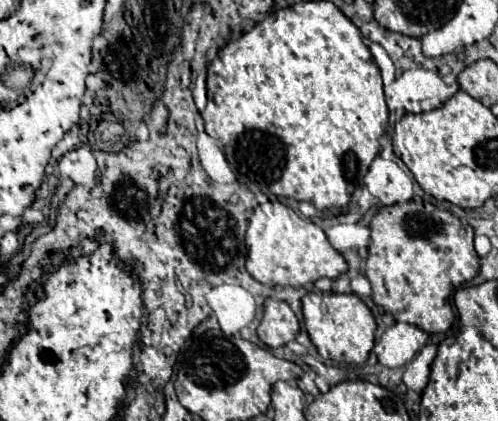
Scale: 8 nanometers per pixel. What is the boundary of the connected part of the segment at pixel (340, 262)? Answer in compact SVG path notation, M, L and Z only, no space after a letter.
M264 203L254 209L246 231L246 247L248 273L264 283L264 285L290 285L304 287L306 283L314 283L320 277L336 279L348 271L348 263L344 257L328 243L326 233L314 225L310 219L300 217L290 207L276 203Z

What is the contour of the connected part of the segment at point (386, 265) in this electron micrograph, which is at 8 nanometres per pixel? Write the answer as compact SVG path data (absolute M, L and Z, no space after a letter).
M416 197L404 205L384 207L378 215L374 215L370 223L372 239L368 245L368 259L364 267L364 275L372 285L372 299L376 305L384 307L394 315L396 321L412 323L426 333L444 333L452 327L456 315L450 305L452 293L460 287L460 283L470 281L480 271L480 257L474 251L474 231L470 225L462 225L456 215L446 209L436 207L434 203Z

